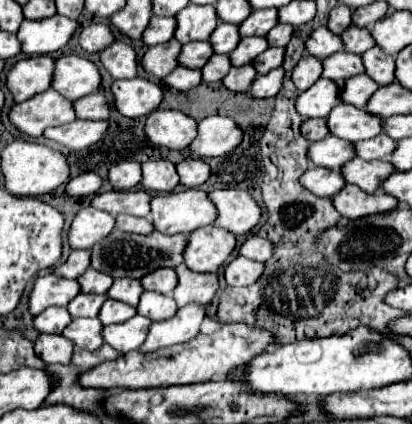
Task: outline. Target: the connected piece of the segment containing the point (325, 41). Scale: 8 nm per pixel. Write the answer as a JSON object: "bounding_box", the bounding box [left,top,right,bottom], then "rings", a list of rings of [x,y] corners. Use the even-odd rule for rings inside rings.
{"bounding_box":[305,27,343,59],"rings":[[[317,27],[305,41],[307,55],[313,55],[317,59],[325,59],[337,51],[343,51],[343,41],[327,31],[327,27]]]}

